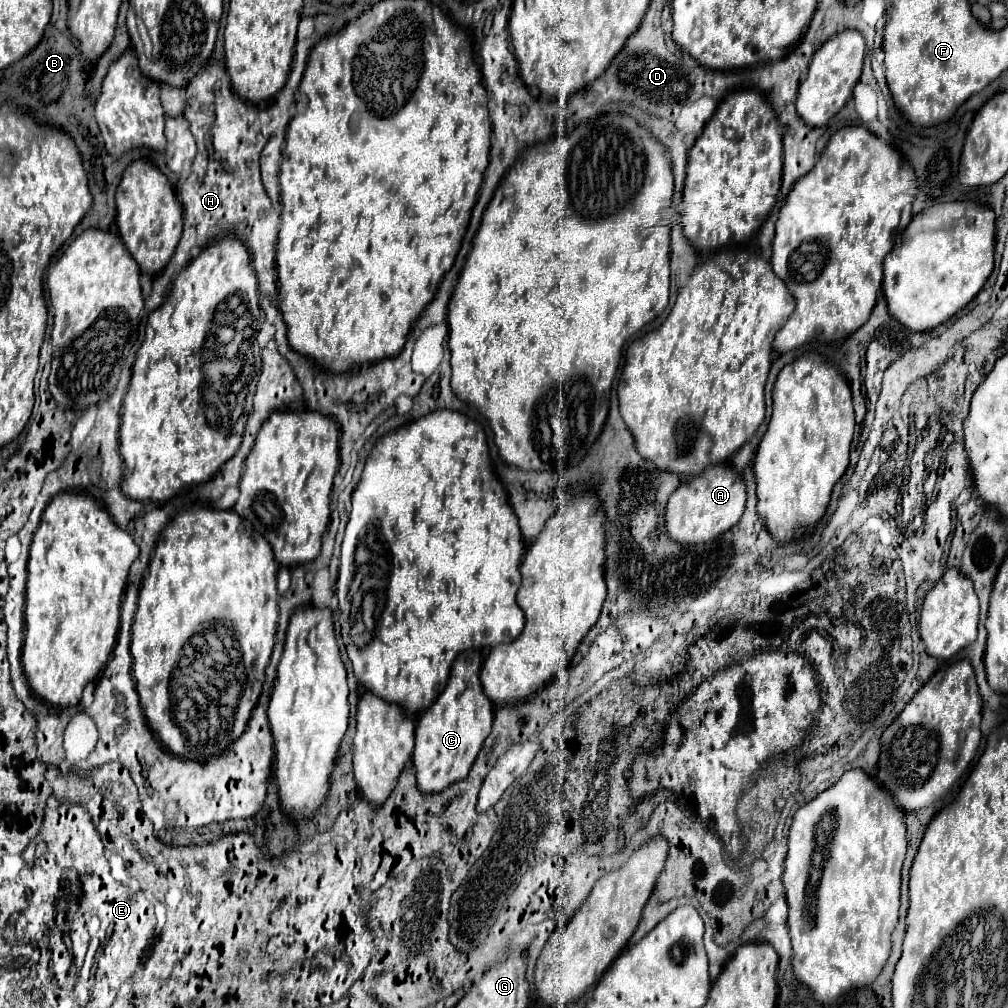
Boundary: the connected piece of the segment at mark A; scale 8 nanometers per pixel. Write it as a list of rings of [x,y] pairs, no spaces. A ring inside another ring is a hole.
[[[709,466],[705,474],[685,480],[669,498],[665,510],[665,530],[673,542],[703,544],[735,526],[745,508],[745,484],[729,466]]]

